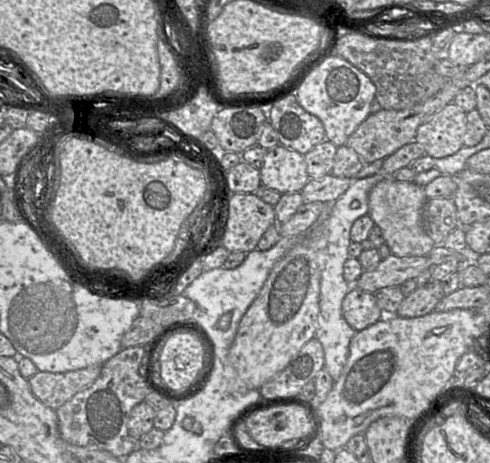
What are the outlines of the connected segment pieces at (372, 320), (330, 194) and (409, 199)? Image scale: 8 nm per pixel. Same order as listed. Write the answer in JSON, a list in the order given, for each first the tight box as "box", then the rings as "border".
[{"box":[342,286,384,332],"border":[[[351,286],[345,296],[342,302],[342,314],[356,332],[368,328],[384,317],[375,294],[363,291],[356,286]]]},{"box":[301,173,355,204],"border":[[[329,173],[321,178],[310,178],[301,190],[305,202],[321,201],[332,204],[353,182],[355,177],[337,177]]]},{"box":[368,177,435,256],"border":[[[384,177],[368,195],[368,215],[380,227],[391,254],[396,256],[426,256],[435,246],[423,222],[423,209],[427,196],[415,182],[402,182]]]}]

